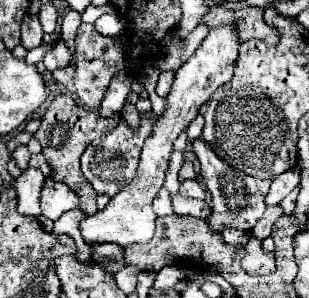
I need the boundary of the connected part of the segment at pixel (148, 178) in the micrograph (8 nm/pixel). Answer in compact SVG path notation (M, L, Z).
M232 25L216 27L208 33L208 37L202 41L198 51L176 71L174 85L170 87L170 93L166 97L166 111L158 117L150 137L144 141L136 177L132 179L132 183L128 183L128 187L124 187L118 195L114 195L110 199L110 203L104 211L94 213L92 217L86 217L80 223L82 237L88 245L116 243L116 245L128 247L132 243L148 243L154 237L156 215L152 211L152 201L164 185L168 161L174 151L174 141L198 115L198 109L202 107L202 103L206 103L208 97L218 87L226 85L232 79L234 63L238 57L238 47L240 47L240 41L238 41L236 29Z

